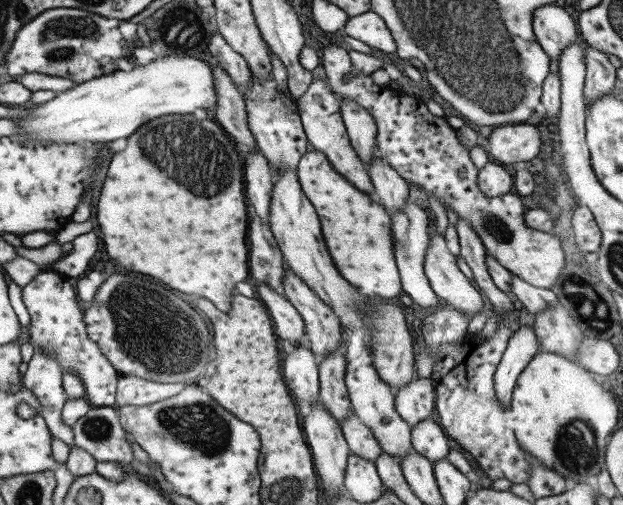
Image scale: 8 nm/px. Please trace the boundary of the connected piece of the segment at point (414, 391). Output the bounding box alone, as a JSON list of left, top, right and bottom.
[394,378,436,426]

